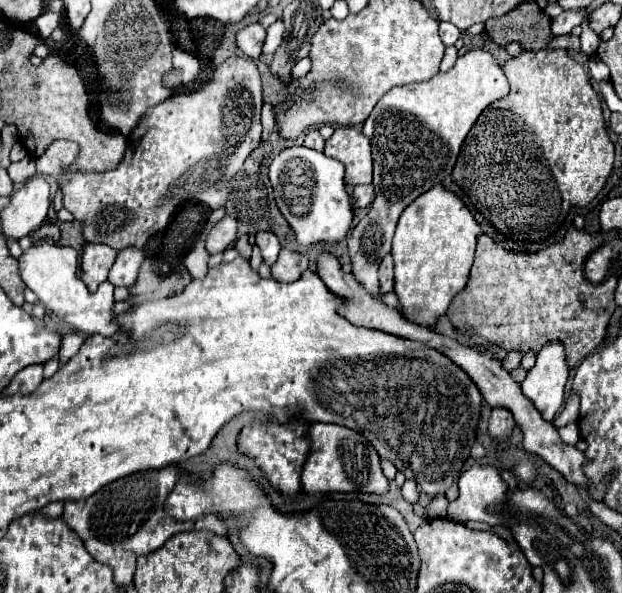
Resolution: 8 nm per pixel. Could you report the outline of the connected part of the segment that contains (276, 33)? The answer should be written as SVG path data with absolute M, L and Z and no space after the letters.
M277 19L269 29L267 29L267 41L265 41L265 47L263 47L263 53L265 55L272 55L277 50L277 47L283 43L285 38L285 27L283 23Z

